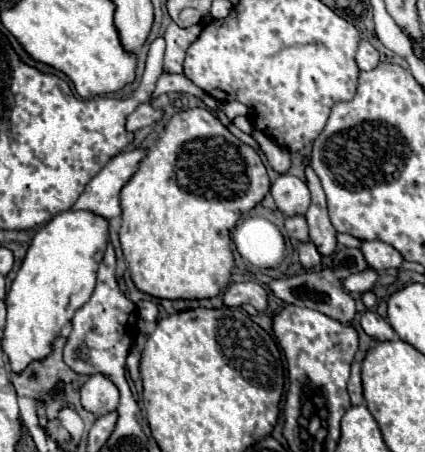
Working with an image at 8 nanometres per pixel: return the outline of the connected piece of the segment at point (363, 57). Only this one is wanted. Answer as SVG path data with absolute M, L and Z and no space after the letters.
M360 42L358 46L358 52L356 52L356 62L358 62L358 68L360 70L372 70L378 66L378 50L370 44L370 42Z

